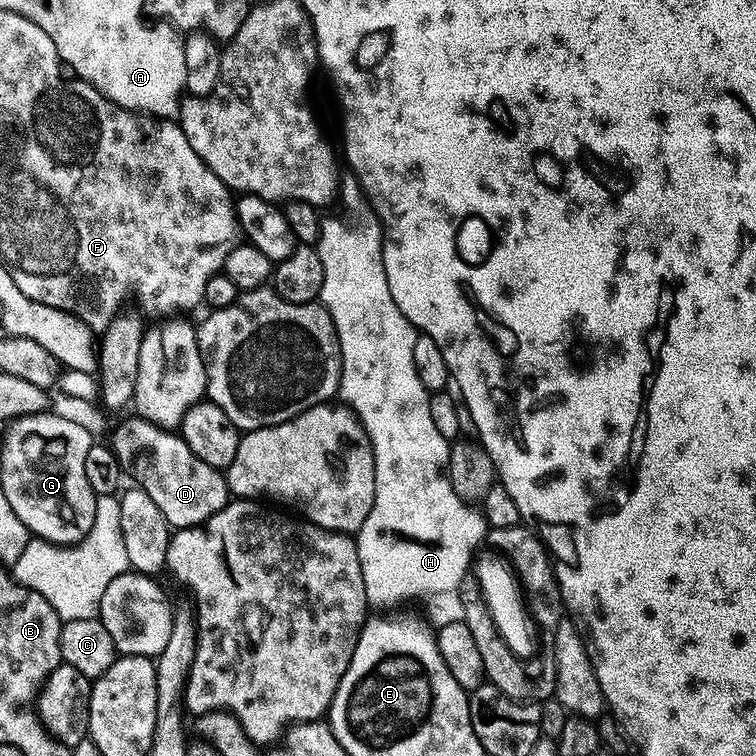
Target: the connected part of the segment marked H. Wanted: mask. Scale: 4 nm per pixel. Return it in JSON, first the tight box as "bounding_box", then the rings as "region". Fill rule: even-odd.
{"bounding_box":[315,187,489,609],"region":[[[355,187],[352,188],[346,189],[345,192],[343,189],[342,192],[345,206],[352,211],[352,220],[339,220],[336,216],[330,217],[329,220],[328,217],[321,219],[320,243],[315,245],[315,249],[322,258],[322,290],[320,291],[319,303],[323,304],[330,314],[330,318],[334,322],[334,330],[338,334],[338,346],[340,347],[340,390],[338,396],[360,419],[360,424],[366,430],[372,443],[372,453],[374,454],[374,470],[376,471],[374,506],[370,510],[366,522],[362,522],[359,532],[355,533],[354,536],[358,558],[362,562],[362,582],[366,586],[368,603],[373,609],[392,608],[395,604],[404,604],[407,600],[418,599],[419,596],[436,596],[437,602],[444,604],[448,600],[448,595],[451,592],[452,595],[459,593],[465,583],[464,575],[469,575],[470,569],[473,567],[474,557],[481,545],[485,543],[486,533],[489,530],[488,521],[485,520],[483,511],[476,509],[475,512],[472,509],[475,507],[460,497],[448,480],[445,469],[448,466],[450,441],[442,438],[442,434],[438,434],[438,426],[434,426],[434,418],[430,418],[430,402],[428,401],[430,393],[428,389],[422,386],[422,378],[418,378],[418,370],[414,370],[414,342],[418,333],[416,327],[406,318],[406,314],[402,314],[402,310],[398,310],[398,306],[394,306],[394,298],[390,298],[390,286],[386,282],[386,270],[382,262],[382,250],[385,241],[384,230],[380,220],[376,217],[376,210]]]}

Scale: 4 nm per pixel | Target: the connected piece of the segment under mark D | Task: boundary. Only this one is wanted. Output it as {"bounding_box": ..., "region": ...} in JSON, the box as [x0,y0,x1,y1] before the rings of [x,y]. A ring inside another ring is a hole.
{"bounding_box":[112,414,228,530],"region":[[[135,414],[129,416],[129,420],[122,421],[112,432],[112,453],[121,462],[127,461],[127,456],[132,456],[135,483],[158,506],[169,526],[176,530],[195,528],[210,521],[218,510],[228,505],[228,481],[221,469],[202,462],[202,458],[198,458],[194,450],[186,446],[183,436],[175,431],[159,428]]]}

